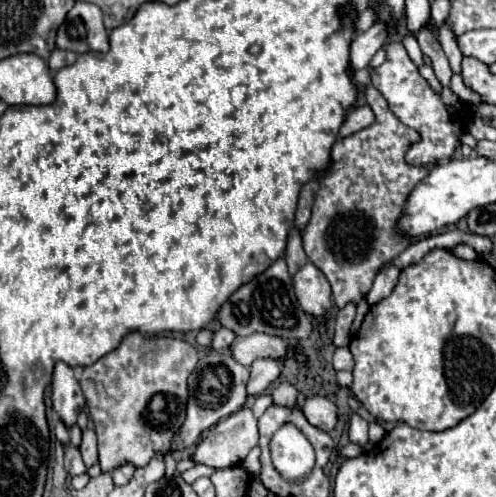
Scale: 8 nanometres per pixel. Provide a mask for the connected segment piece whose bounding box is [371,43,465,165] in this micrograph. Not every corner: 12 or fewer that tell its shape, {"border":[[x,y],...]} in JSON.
{"border":[[403,45],[371,71],[397,119],[421,135],[405,155],[449,159],[465,121],[451,119]]}

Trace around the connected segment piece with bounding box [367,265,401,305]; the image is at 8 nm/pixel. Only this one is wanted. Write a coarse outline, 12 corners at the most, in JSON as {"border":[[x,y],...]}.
{"border":[[387,265],[375,277],[367,303],[385,299],[399,279],[399,267]]}

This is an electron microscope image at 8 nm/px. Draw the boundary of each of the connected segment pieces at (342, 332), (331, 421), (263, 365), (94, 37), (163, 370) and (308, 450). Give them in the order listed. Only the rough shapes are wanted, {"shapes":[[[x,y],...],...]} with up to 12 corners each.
{"shapes":[[[347,303],[337,313],[337,347],[349,343],[349,329],[355,319],[355,305]],[[313,395],[303,413],[321,431],[337,425],[337,405]],[[257,359],[251,365],[247,395],[265,391],[283,361]],[[77,1],[57,31],[57,47],[109,51],[103,13]],[[133,331],[85,367],[103,471],[171,453],[187,341]],[[293,423],[273,435],[271,457],[287,479],[315,463],[311,443]]]}

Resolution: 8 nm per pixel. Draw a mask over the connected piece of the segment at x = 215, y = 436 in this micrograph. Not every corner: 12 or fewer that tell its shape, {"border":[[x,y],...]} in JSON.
{"border":[[241,407],[209,429],[193,461],[241,463],[257,443],[257,419]]}

